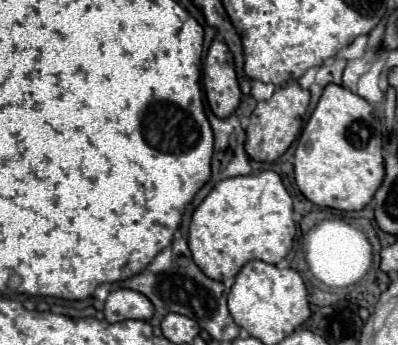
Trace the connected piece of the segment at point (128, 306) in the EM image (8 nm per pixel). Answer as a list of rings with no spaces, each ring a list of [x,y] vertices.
[[[115,289],[107,297],[103,313],[109,323],[119,323],[127,319],[147,321],[153,317],[153,305],[145,295],[133,289]]]

